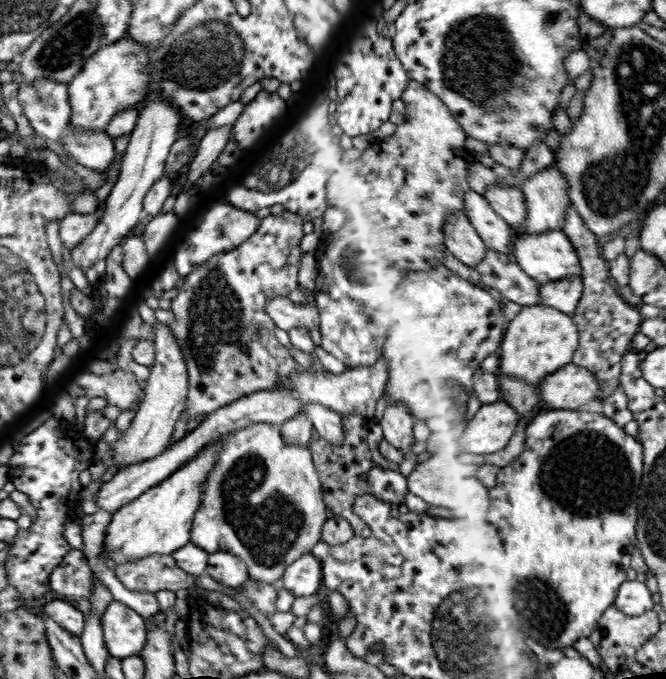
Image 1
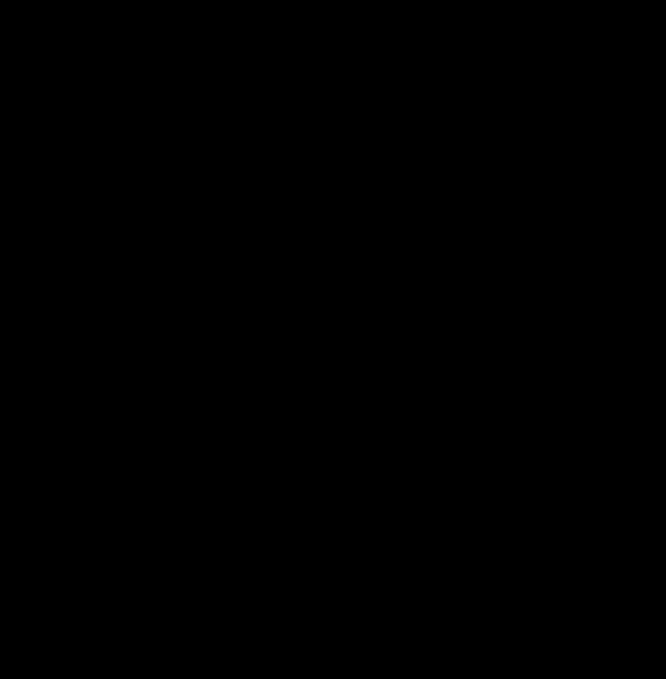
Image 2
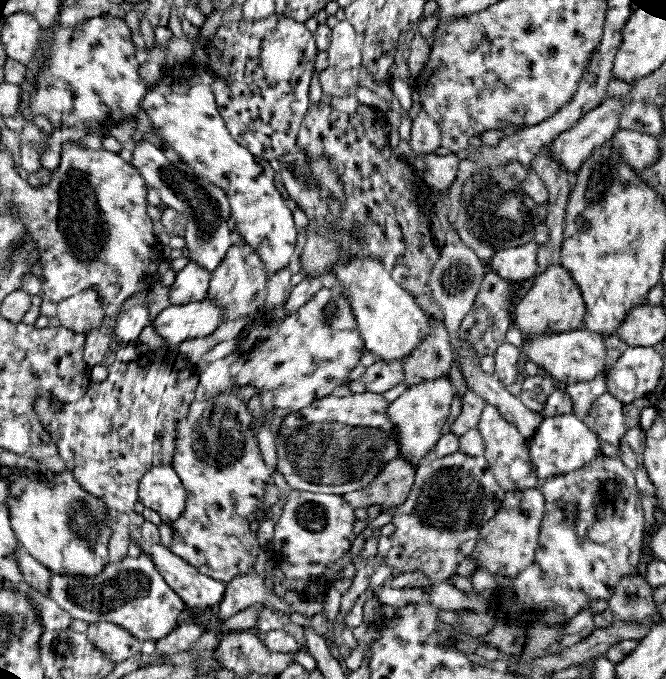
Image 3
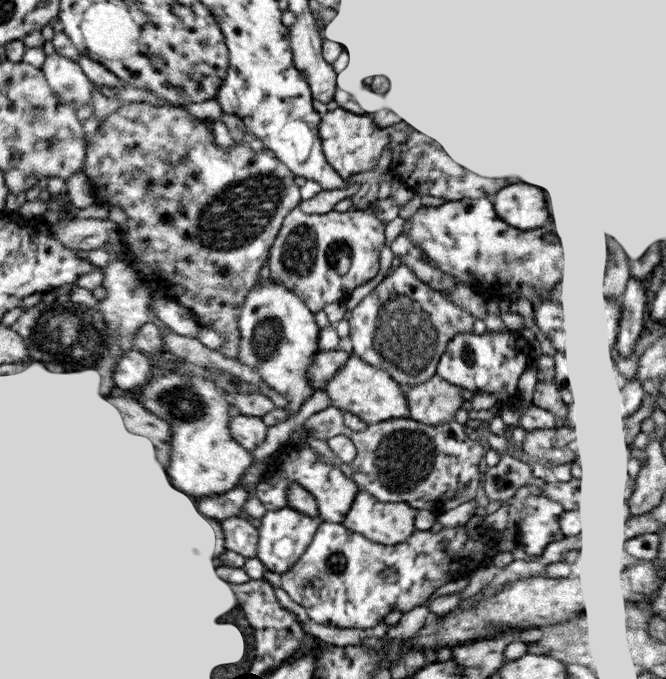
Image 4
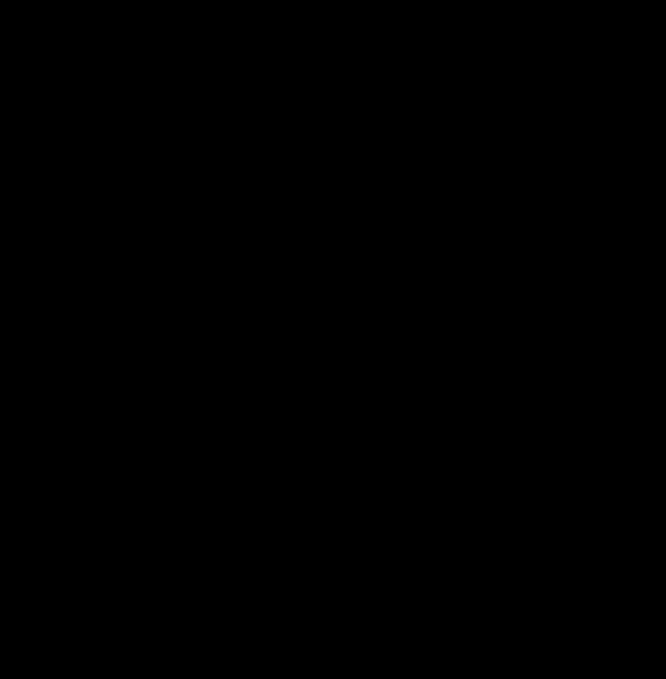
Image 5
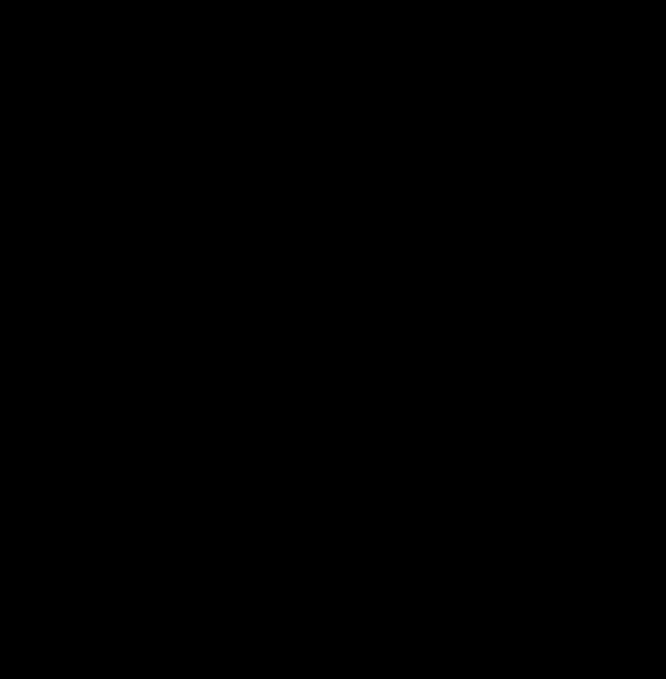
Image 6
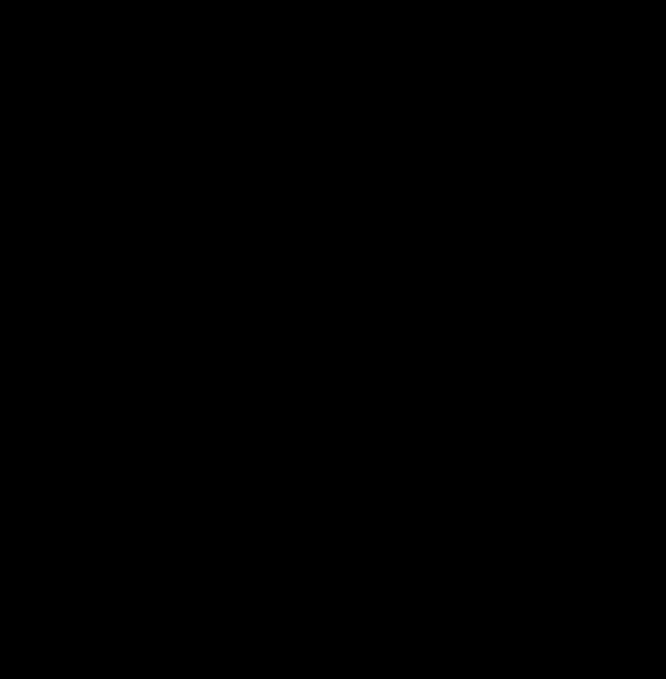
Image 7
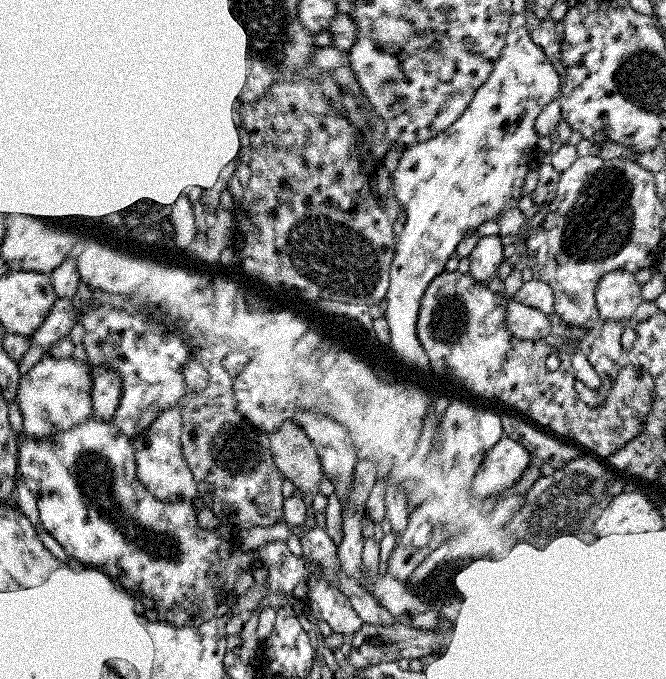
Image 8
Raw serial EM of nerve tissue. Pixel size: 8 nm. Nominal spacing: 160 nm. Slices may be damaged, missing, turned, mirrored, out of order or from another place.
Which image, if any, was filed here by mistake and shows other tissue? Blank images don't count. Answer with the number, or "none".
none

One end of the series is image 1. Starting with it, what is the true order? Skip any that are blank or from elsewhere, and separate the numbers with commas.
1, 3, 4, 8

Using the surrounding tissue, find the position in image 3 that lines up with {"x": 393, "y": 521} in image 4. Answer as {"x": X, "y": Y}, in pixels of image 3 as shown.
{"x": 500, "y": 538}

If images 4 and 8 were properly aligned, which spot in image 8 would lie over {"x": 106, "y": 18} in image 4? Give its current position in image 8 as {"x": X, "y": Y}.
{"x": 403, "y": 24}

